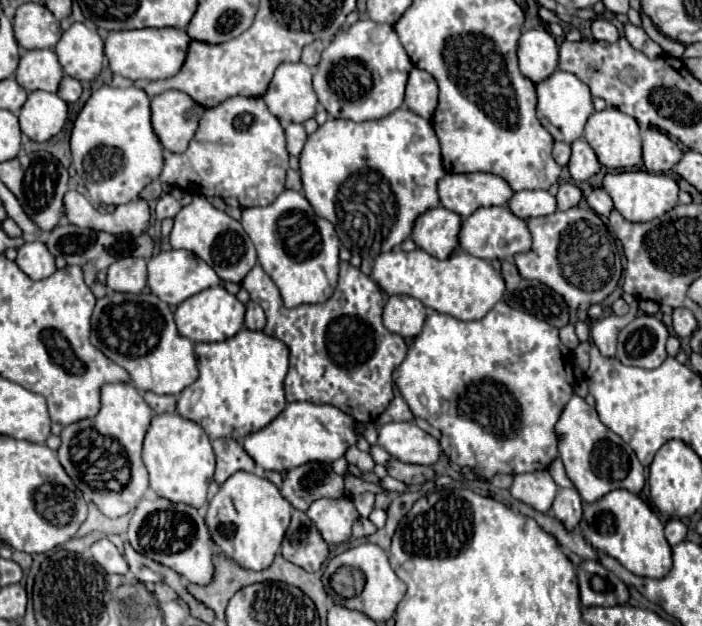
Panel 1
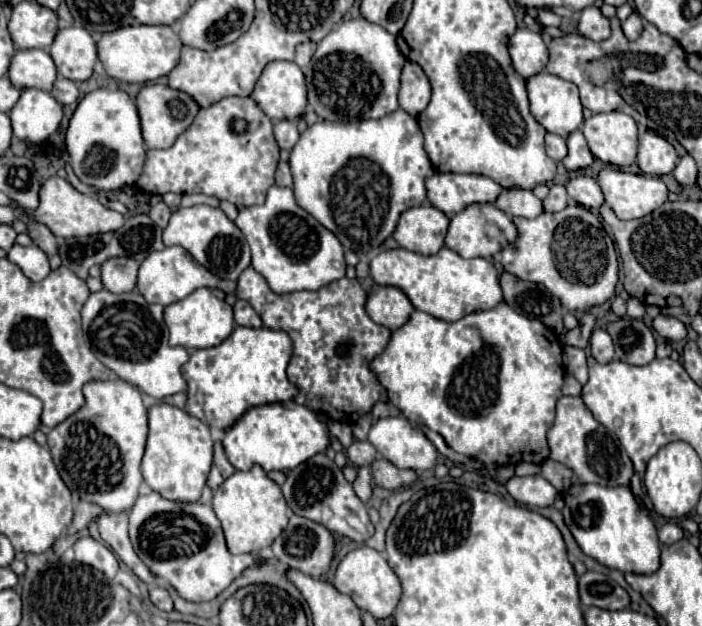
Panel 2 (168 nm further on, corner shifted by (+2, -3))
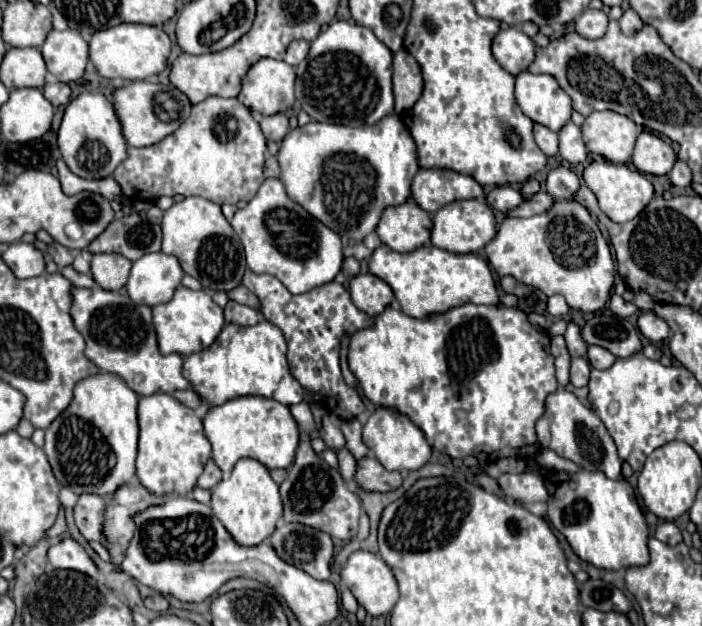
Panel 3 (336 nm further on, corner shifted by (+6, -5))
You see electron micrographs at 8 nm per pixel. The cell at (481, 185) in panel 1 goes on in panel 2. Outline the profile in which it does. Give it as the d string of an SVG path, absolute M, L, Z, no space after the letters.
M435 173L427 179L427 199L447 217L461 213L473 203L493 203L503 187L483 175Z

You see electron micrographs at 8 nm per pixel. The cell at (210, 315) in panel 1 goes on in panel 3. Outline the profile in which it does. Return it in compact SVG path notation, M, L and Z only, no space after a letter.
M183 285L175 289L173 297L167 303L155 305L151 311L153 311L153 327L157 333L157 345L163 355L197 353L199 349L205 349L207 345L211 345L211 341L215 341L215 337L221 333L225 325L223 309L213 303L207 291L193 291Z

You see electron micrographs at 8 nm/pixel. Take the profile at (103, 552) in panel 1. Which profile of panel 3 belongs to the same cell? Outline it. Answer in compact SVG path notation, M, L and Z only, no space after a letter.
M63 539L57 545L53 545L47 551L47 561L55 567L55 569L73 569L79 573L85 573L89 577L97 575L97 567L95 563L87 557L85 549L73 541L73 539Z

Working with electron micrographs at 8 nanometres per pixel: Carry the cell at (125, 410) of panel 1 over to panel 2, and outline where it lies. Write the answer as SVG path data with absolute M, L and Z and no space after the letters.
M121 379L91 381L83 395L87 403L47 435L49 451L75 499L95 503L107 513L129 511L143 483L139 465L147 439L147 407L139 389Z

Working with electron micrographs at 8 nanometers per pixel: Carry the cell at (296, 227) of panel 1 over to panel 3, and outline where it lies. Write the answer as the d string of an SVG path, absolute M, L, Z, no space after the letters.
M265 179L257 195L233 215L231 227L243 243L247 267L255 273L275 275L293 295L325 285L341 271L341 237L311 217L299 203L291 201L279 179Z

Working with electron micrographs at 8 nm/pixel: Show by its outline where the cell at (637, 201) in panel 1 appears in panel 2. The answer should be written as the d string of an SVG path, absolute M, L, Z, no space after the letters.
M603 169L597 177L605 203L619 219L639 219L667 203L667 185L659 177Z

